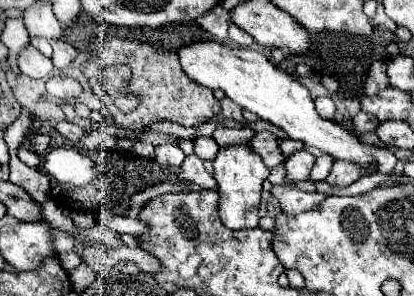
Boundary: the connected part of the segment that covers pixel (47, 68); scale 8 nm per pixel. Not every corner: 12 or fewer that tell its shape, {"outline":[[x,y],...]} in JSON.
{"outline":[[33,46],[19,54],[25,76],[45,80],[53,64]]}

